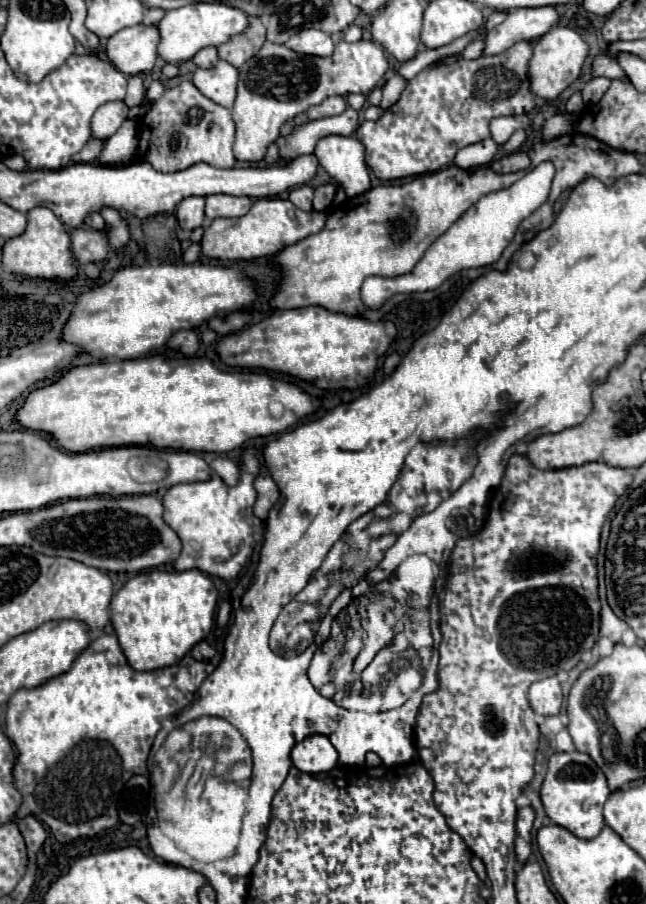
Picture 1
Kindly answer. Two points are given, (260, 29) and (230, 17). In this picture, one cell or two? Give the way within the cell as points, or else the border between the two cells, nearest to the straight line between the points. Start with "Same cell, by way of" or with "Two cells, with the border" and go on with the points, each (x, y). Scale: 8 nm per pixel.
Two cells, with the border (217, 47), (221, 46), (222, 44), (225, 44), (232, 36), (237, 36), (238, 34), (241, 34), (248, 27), (249, 19)

